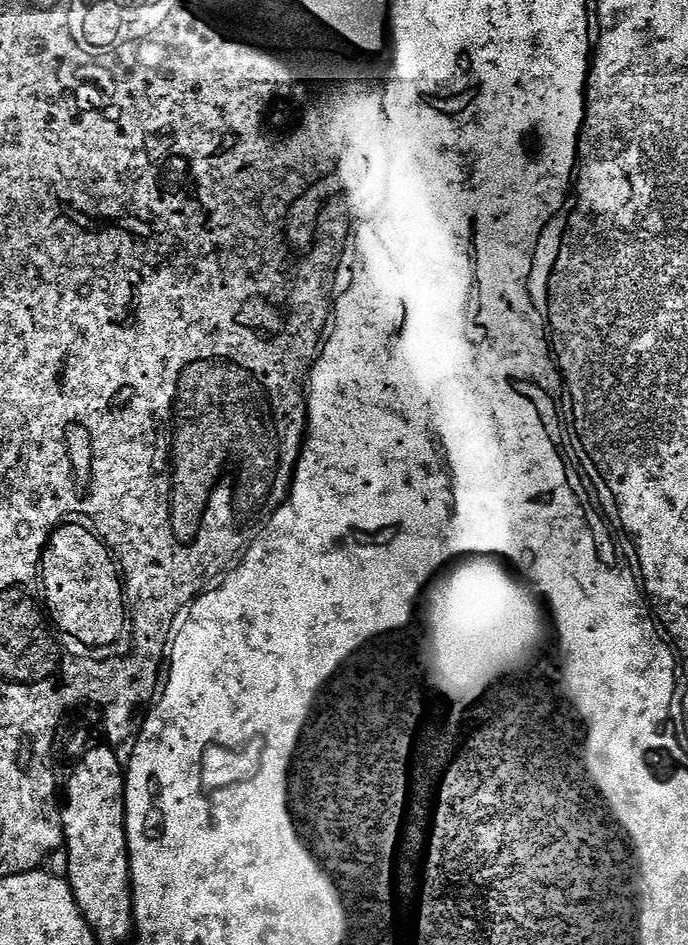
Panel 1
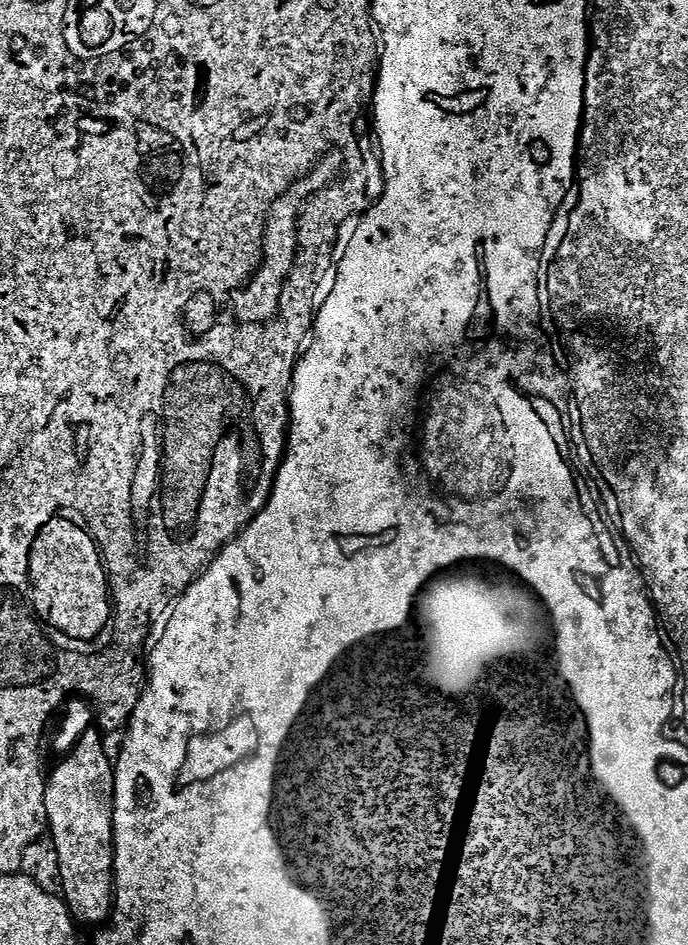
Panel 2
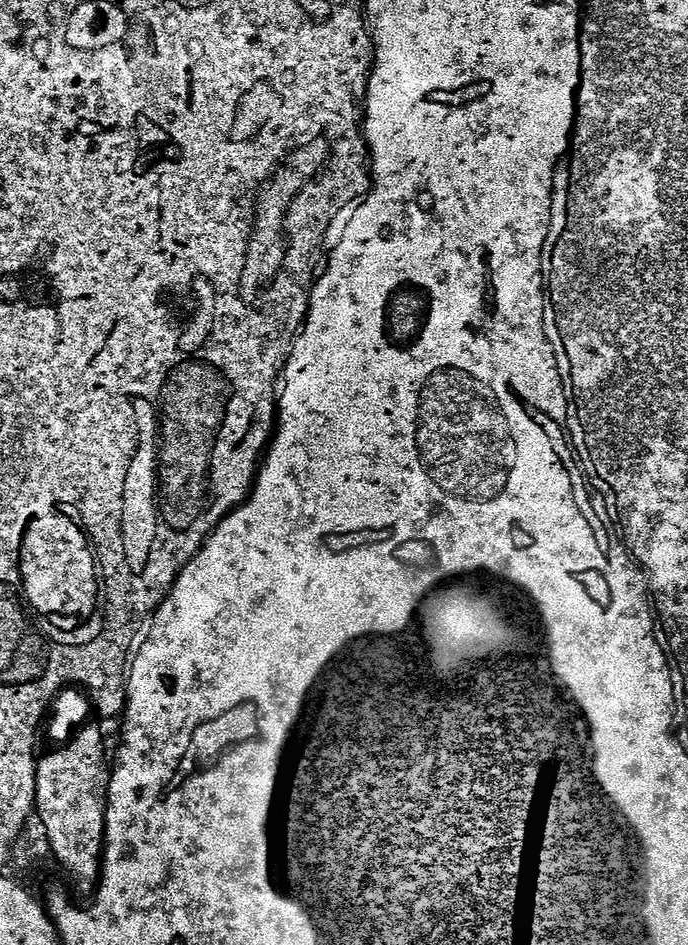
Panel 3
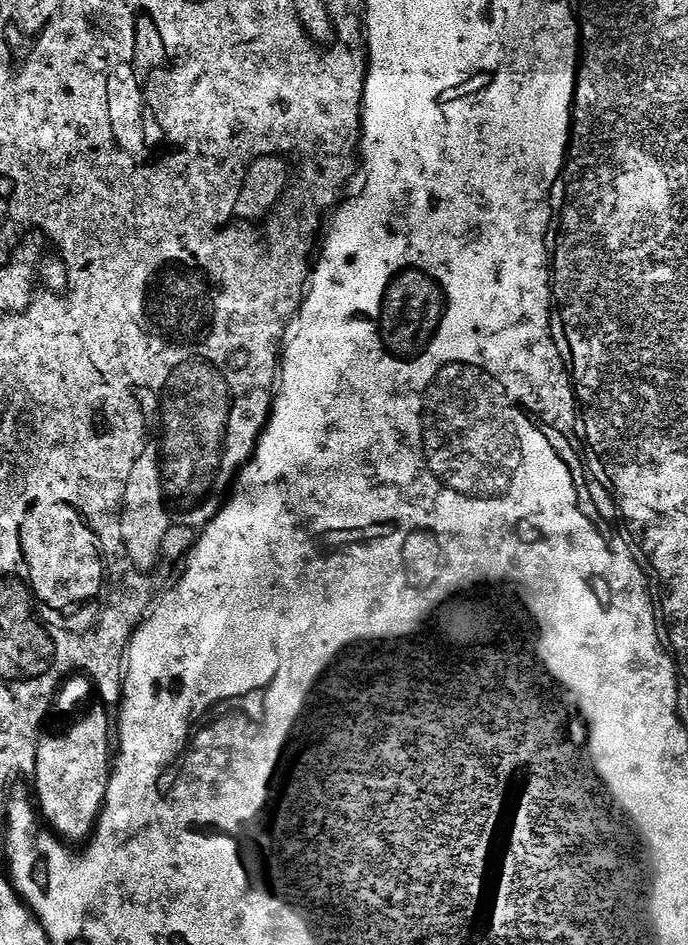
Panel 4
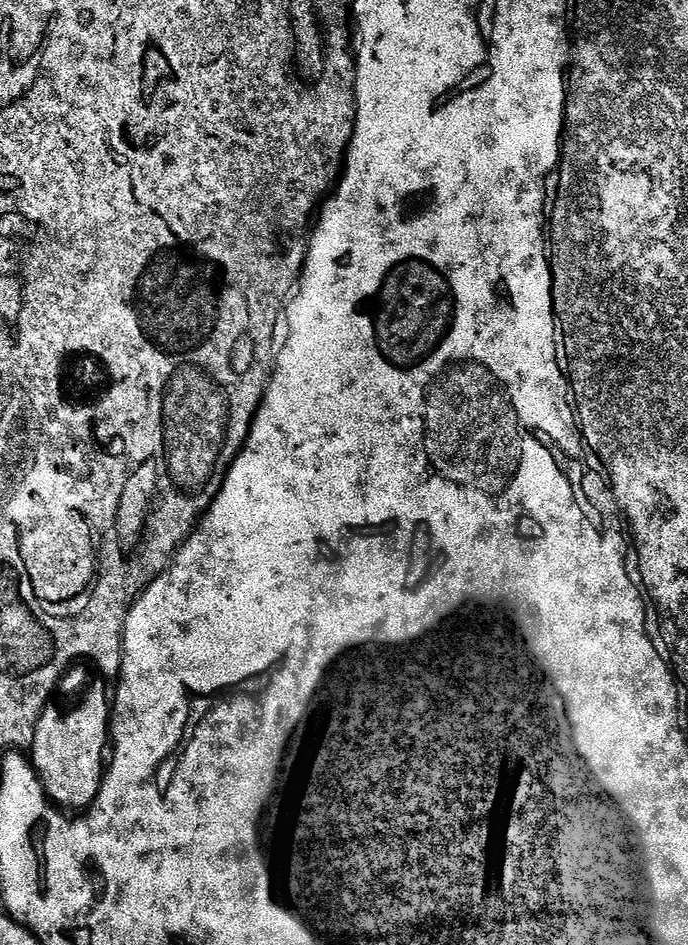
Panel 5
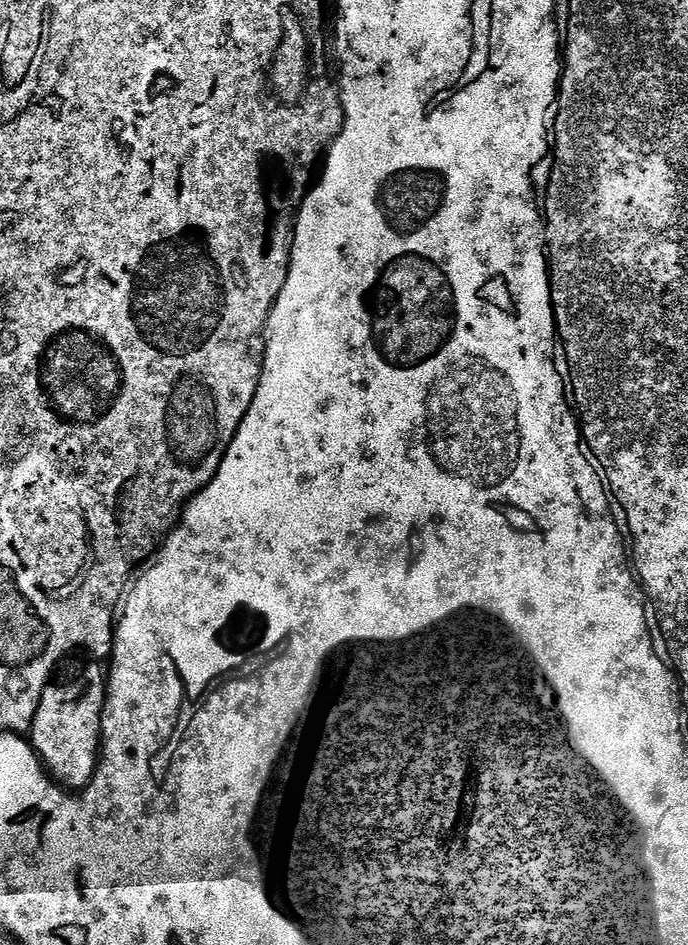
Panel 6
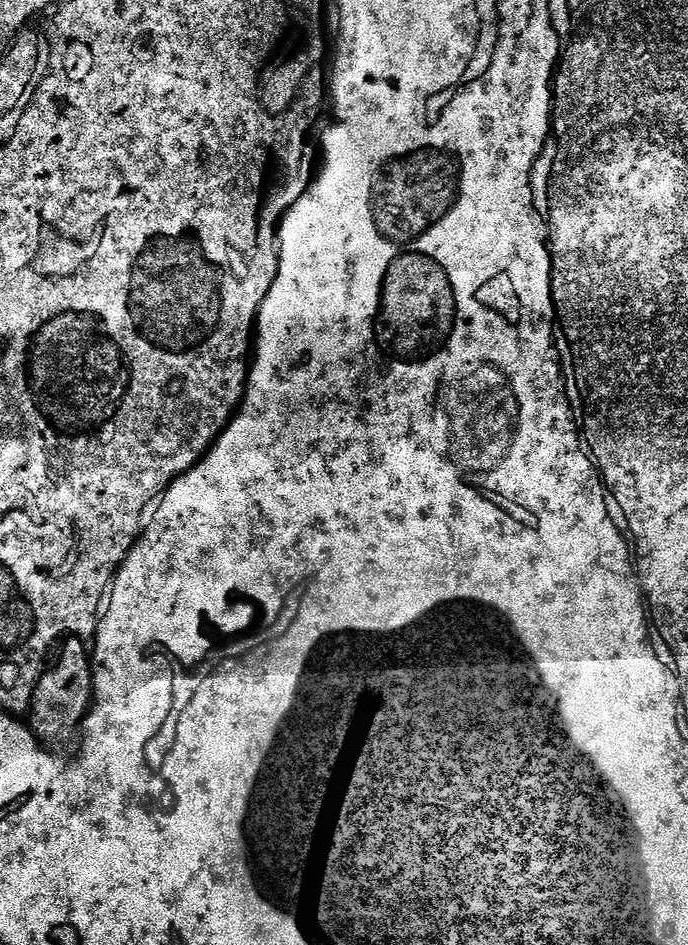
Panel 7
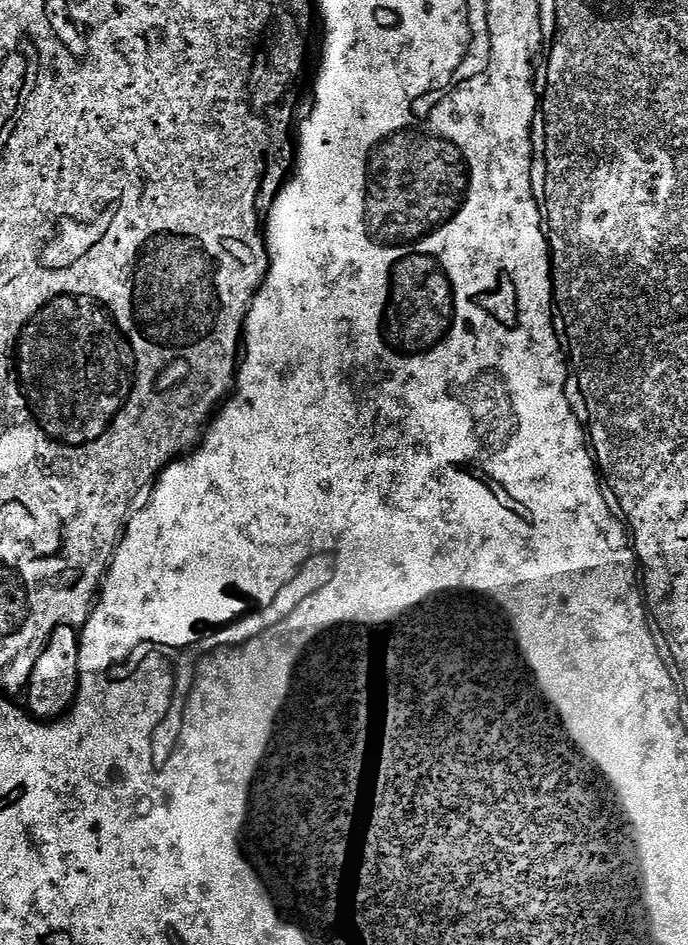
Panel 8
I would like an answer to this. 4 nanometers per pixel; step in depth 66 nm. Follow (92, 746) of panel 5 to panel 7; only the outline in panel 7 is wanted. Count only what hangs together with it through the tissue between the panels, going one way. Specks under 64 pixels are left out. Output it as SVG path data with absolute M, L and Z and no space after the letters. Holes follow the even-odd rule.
M79 636L67 637L67 639L65 639L63 643L59 645L58 653L60 652L60 657L57 658L56 665L54 665L54 660L54 663L51 666L45 667L44 673L41 674L40 680L36 684L36 689L34 690L34 694L32 695L32 707L30 709L30 717L32 716L32 720L30 719L30 727L32 731L35 732L37 740L43 742L45 745L56 746L52 744L68 744L72 739L75 738L75 736L77 739L78 733L81 731L83 722L88 716L88 711L92 708L92 661L90 659L89 645L86 646L84 644L87 643L85 643L85 641Z

